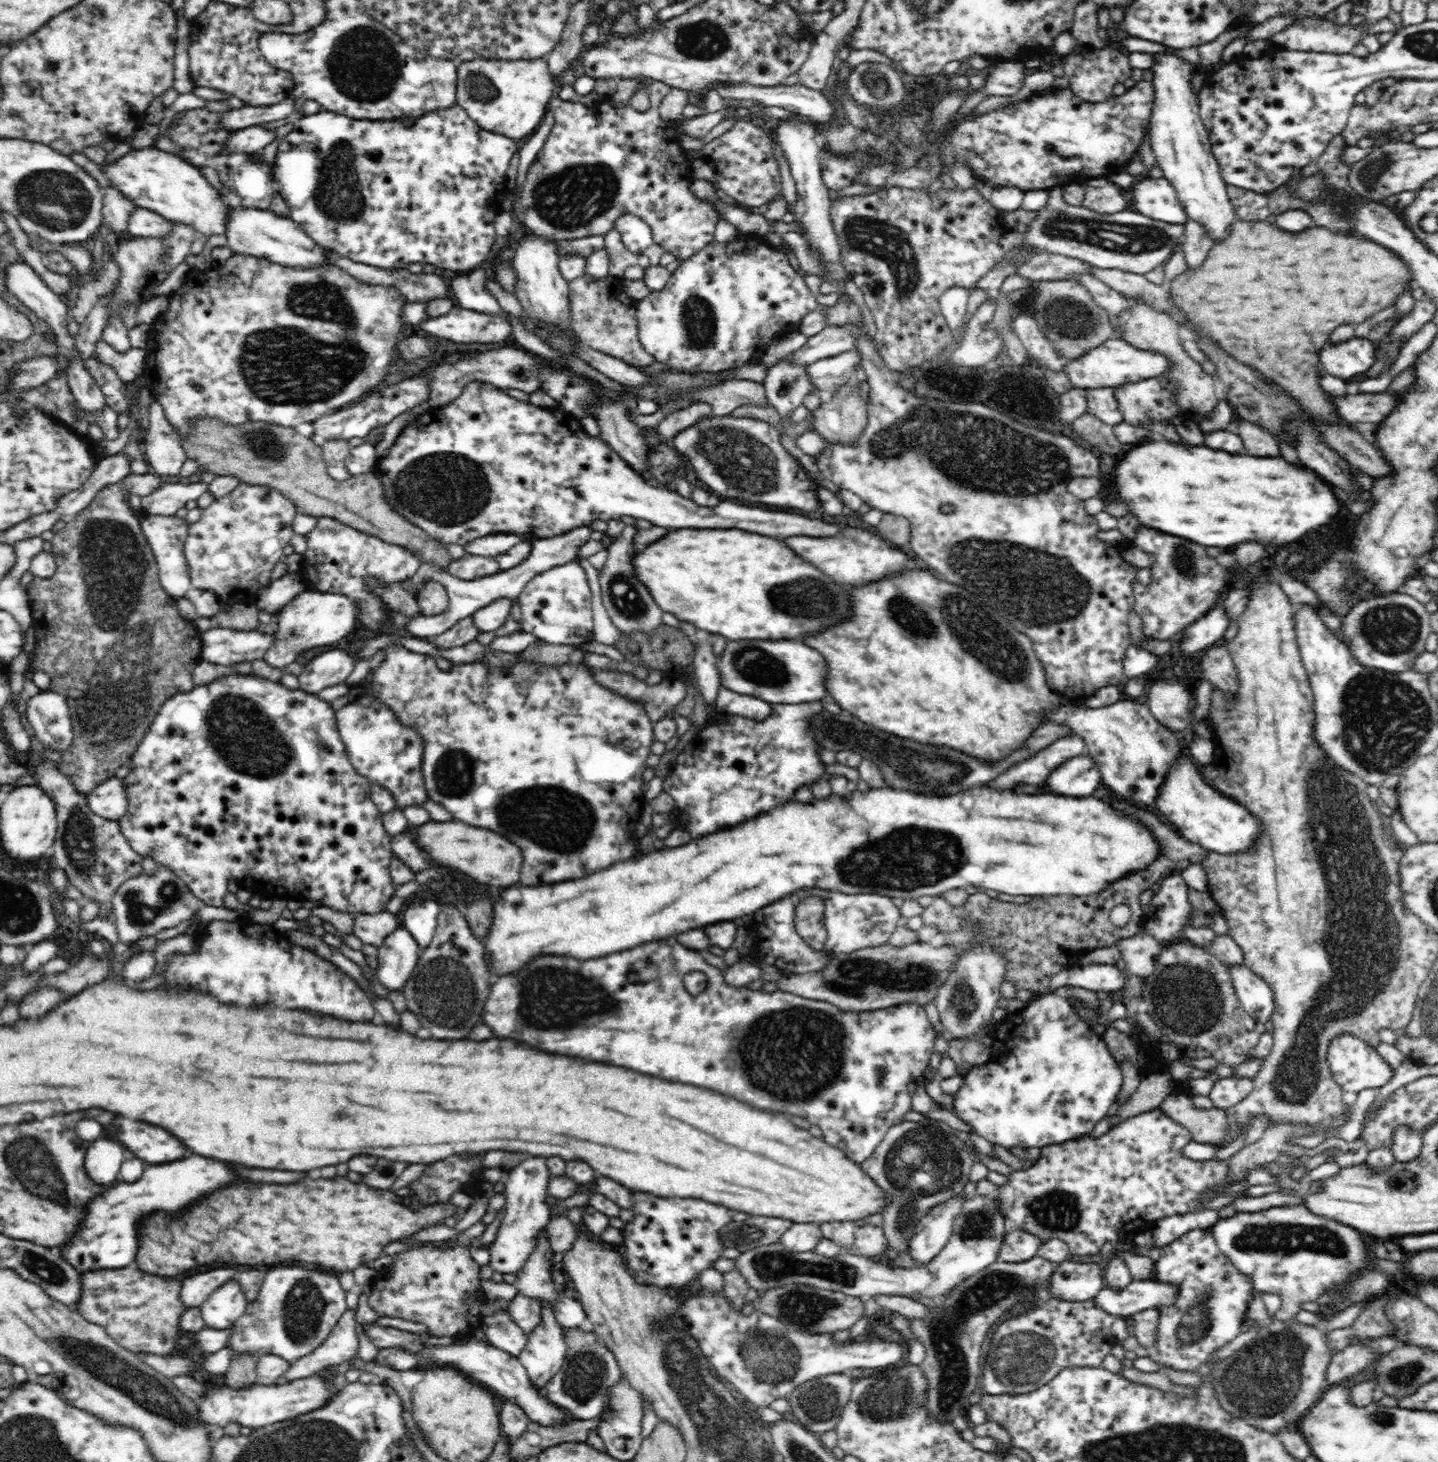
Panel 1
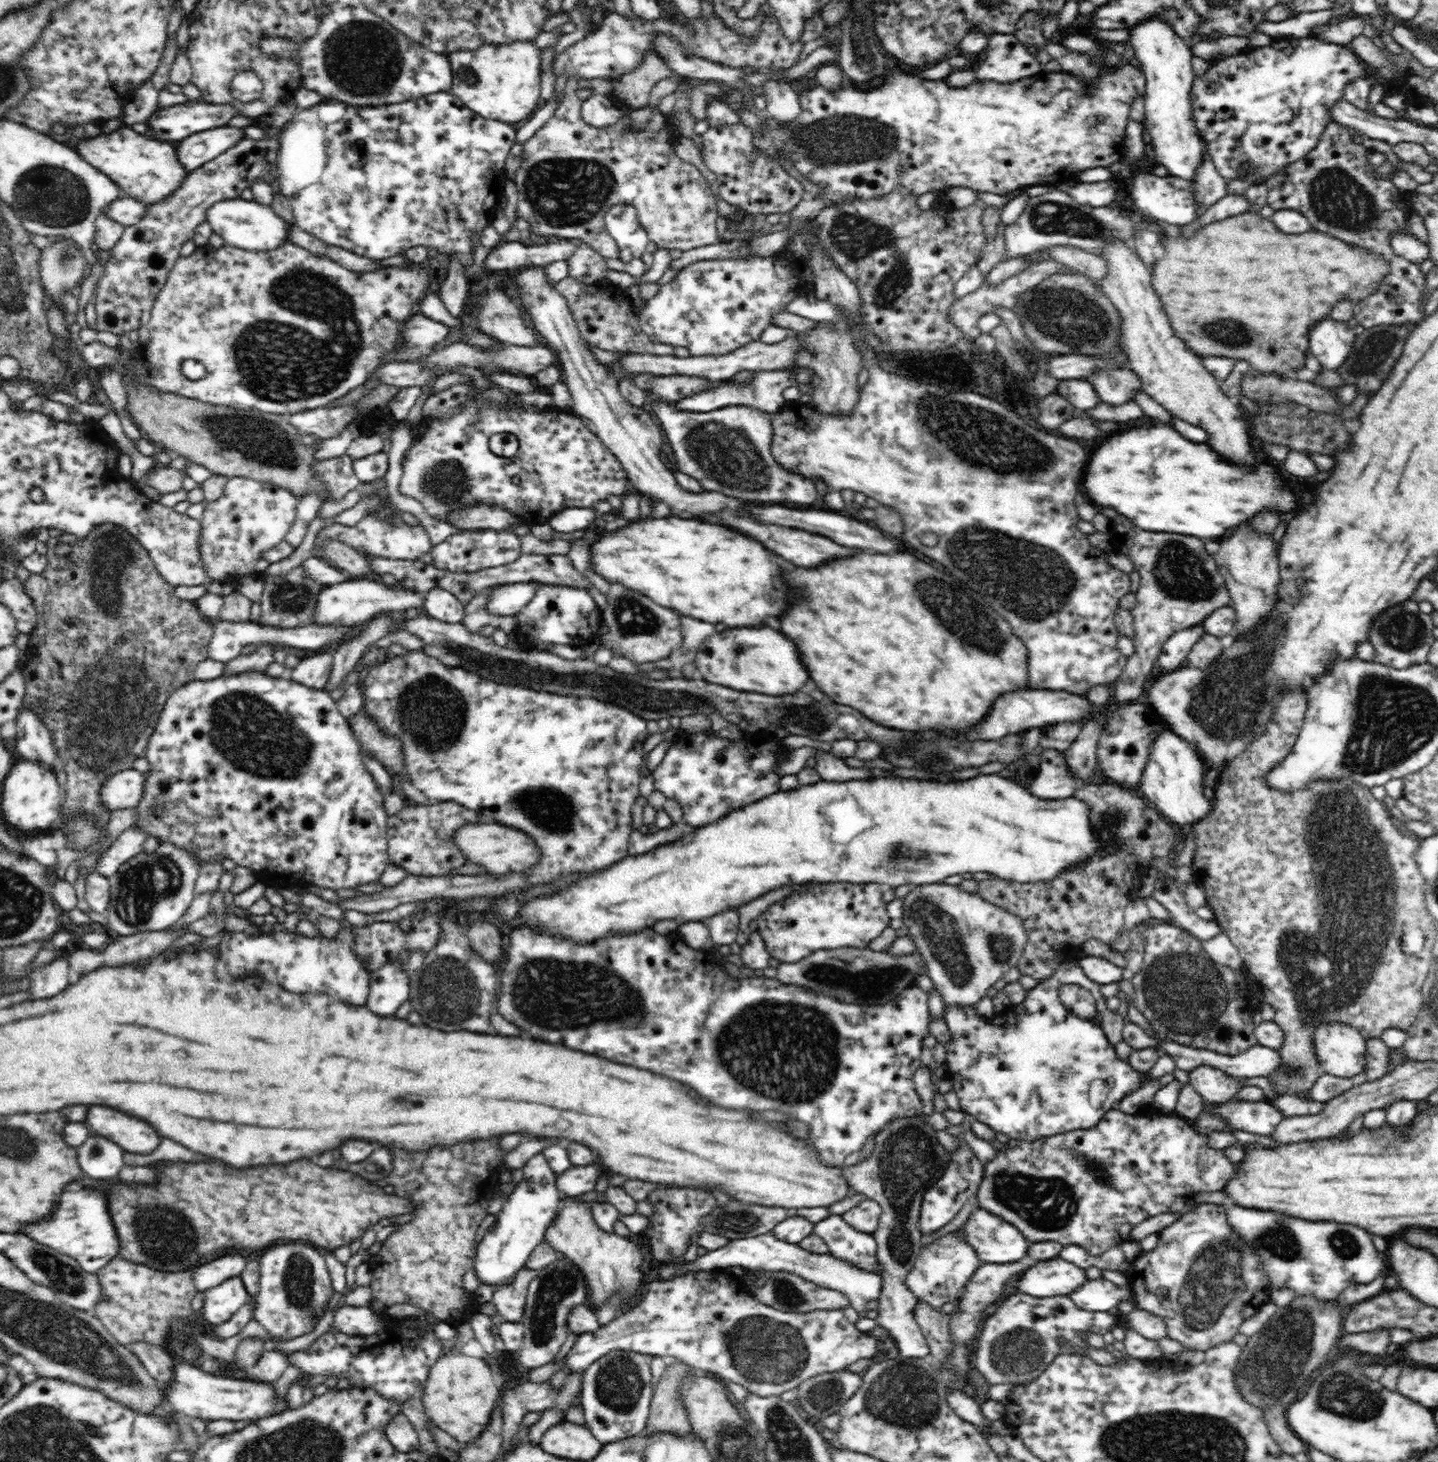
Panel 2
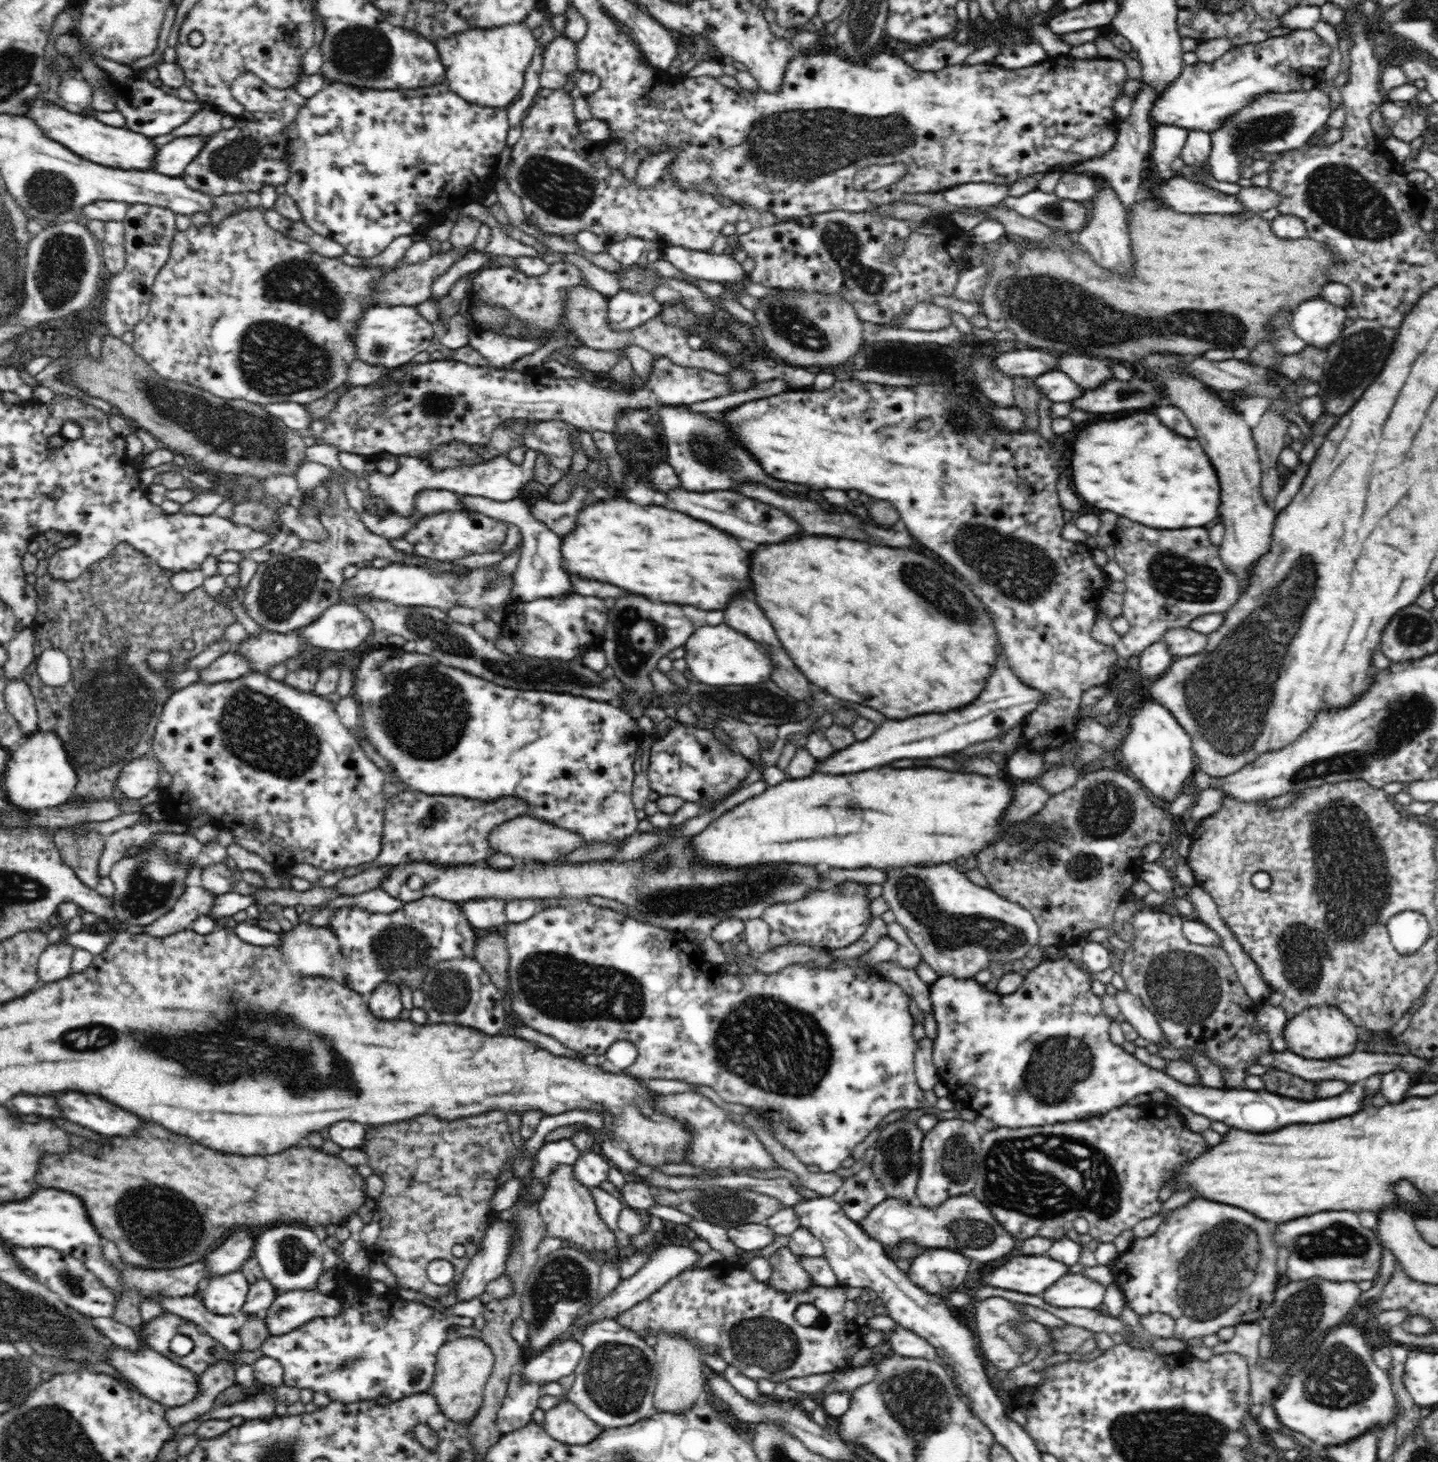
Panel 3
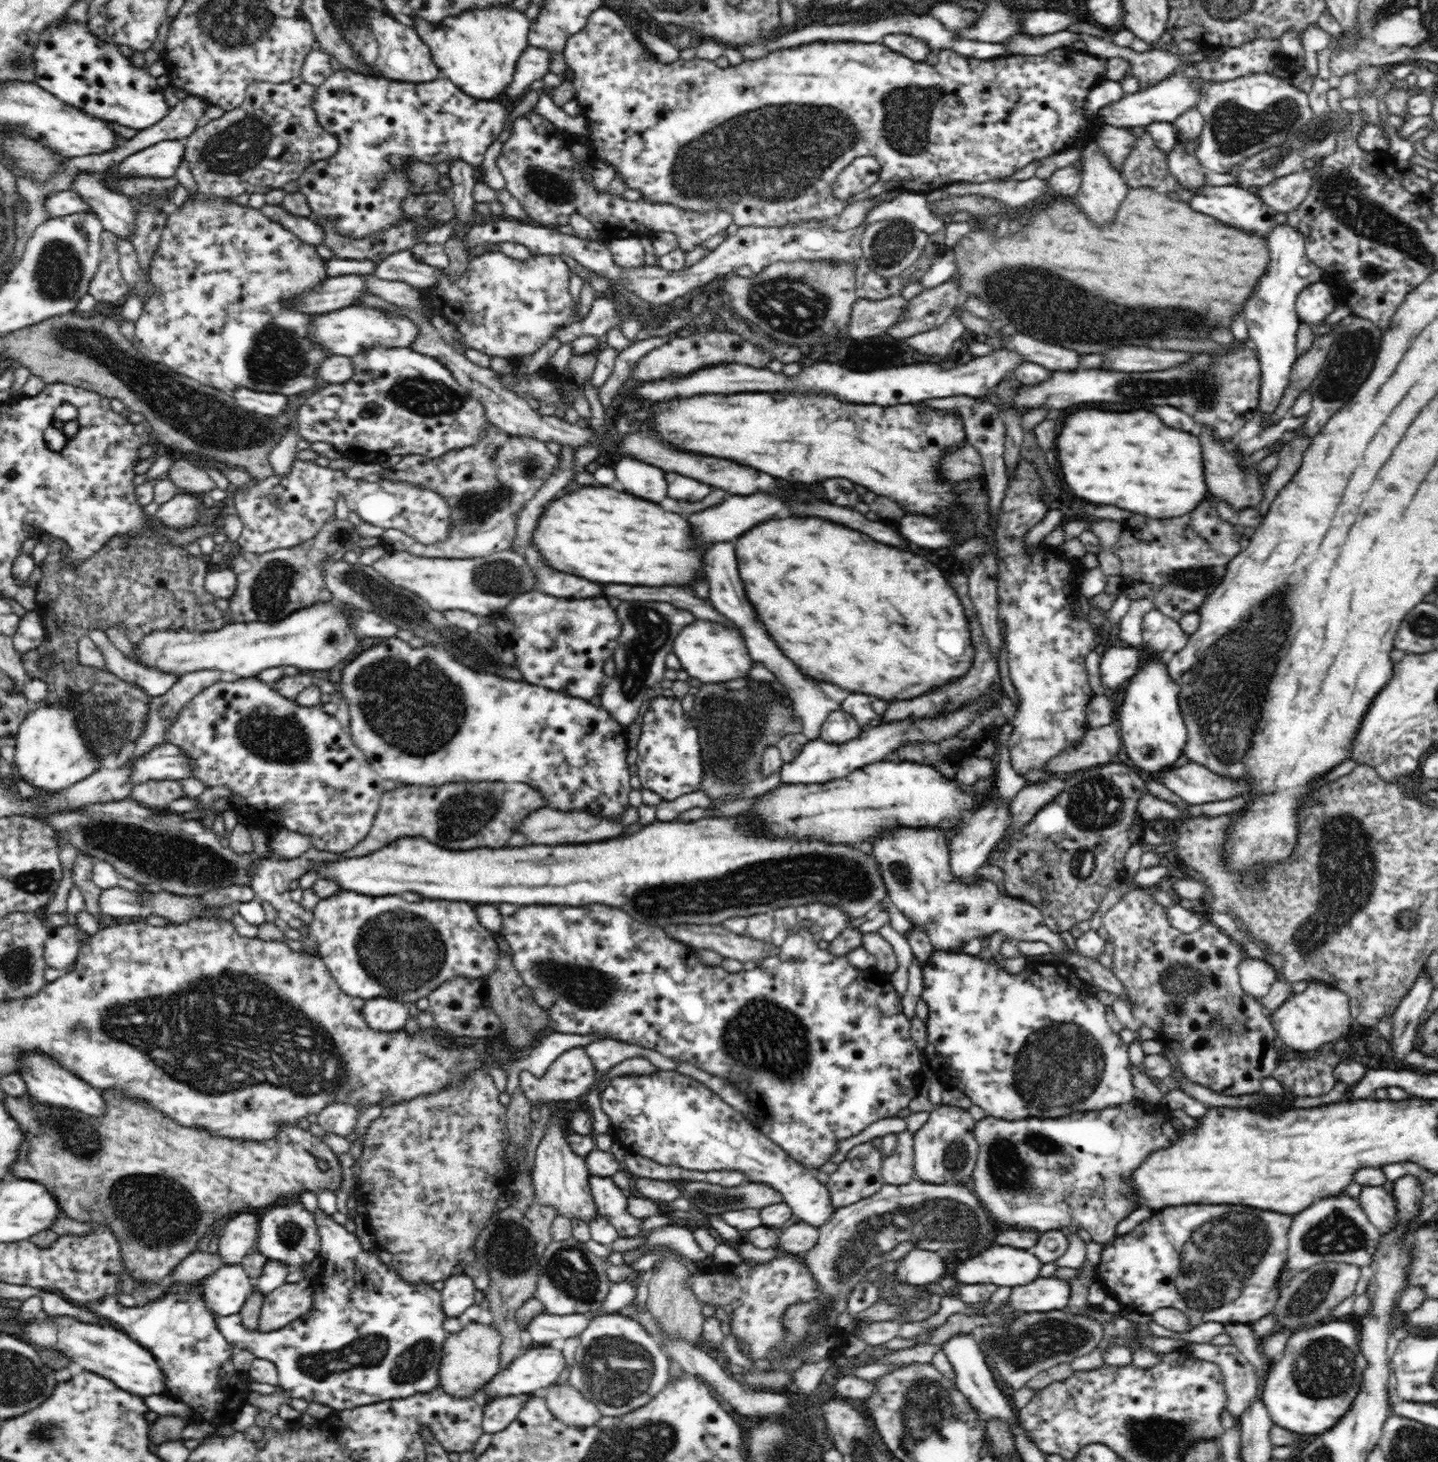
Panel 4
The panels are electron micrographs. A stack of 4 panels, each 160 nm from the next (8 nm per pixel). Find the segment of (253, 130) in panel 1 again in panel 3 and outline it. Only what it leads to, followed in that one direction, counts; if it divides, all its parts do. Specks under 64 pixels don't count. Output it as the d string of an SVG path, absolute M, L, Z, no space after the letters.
M185 136L175 138L172 142L158 148L152 167L159 174L179 177L186 166L196 158L196 154L204 148L205 136Z

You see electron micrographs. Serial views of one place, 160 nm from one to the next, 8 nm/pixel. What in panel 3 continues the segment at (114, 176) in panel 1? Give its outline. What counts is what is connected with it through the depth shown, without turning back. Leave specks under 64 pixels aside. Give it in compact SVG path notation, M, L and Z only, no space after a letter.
M36 99L28 102L26 117L36 121L36 124L46 137L68 147L73 153L90 162L109 166L120 170L136 170L153 172L152 160L156 158L159 146L143 134L124 127L106 125L90 115L72 113L62 107L45 100Z

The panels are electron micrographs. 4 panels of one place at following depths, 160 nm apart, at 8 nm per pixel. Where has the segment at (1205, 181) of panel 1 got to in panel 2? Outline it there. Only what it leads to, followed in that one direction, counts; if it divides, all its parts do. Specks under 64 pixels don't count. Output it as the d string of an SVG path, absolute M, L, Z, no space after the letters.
M1157 16L1128 28L1127 32L1128 44L1139 60L1138 68L1146 77L1144 129L1152 143L1155 159L1159 165L1166 166L1170 175L1193 184L1207 148L1192 117L1190 88L1195 75L1190 64L1191 46L1173 32L1169 22Z

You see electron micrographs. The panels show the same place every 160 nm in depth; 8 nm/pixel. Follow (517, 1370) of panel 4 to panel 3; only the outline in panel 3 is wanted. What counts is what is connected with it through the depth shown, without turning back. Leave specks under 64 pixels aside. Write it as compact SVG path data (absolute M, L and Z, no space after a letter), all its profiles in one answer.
M576 1339L554 1342L544 1351L524 1359L521 1369L524 1379L539 1385L569 1376L582 1358L582 1345Z

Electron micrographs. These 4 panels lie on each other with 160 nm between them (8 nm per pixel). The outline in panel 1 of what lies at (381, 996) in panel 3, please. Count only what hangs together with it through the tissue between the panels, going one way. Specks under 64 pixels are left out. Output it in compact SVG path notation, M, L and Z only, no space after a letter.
M403 929L394 930L384 942L378 947L378 965L376 968L375 980L378 986L384 986L387 992L393 990L403 990L405 982L411 977L412 971L417 965L420 952L418 943L414 941L414 936Z

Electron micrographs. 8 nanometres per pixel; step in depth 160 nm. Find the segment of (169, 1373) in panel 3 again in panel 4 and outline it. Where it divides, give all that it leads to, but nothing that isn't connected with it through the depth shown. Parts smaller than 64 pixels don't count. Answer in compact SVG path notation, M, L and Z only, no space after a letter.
M41 1313L36 1322L26 1325L21 1332L20 1341L32 1344L34 1348L53 1348L60 1350L69 1360L76 1362L84 1371L96 1373L108 1378L129 1393L144 1397L166 1393L166 1377L156 1361L156 1357L132 1340L127 1333L116 1326L86 1324L69 1316L50 1316Z

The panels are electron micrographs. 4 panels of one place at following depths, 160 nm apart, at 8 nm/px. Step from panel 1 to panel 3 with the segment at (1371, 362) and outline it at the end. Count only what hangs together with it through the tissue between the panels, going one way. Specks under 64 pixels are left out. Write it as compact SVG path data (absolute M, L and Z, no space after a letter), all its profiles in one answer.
M1318 298L1298 306L1292 329L1306 344L1330 350L1336 341L1342 339L1340 332L1345 328L1346 319L1344 309Z

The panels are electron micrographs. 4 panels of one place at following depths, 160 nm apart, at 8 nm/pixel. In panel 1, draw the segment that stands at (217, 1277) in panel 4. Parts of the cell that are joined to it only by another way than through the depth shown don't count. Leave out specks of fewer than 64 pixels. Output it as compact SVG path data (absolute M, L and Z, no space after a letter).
M232 1279L225 1282L199 1306L204 1326L216 1330L231 1328L246 1312L248 1303L238 1281Z

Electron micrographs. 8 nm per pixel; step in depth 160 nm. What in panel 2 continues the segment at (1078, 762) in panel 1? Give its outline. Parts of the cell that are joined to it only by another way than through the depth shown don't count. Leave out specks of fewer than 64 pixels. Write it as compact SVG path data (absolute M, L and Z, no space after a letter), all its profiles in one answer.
M1048 748L1040 754L1040 766L1030 777L1028 791L1043 800L1058 800L1074 797L1083 788L1086 780L1074 777L1068 771L1066 757L1059 750Z

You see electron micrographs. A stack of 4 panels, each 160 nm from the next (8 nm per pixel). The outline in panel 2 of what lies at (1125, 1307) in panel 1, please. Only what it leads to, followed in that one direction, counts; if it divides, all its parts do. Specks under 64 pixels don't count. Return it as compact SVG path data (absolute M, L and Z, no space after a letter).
M1104 1278L1088 1280L1078 1290L1070 1292L1070 1300L1082 1310L1108 1312L1117 1308L1120 1302L1132 1302L1132 1289L1127 1285L1117 1286Z

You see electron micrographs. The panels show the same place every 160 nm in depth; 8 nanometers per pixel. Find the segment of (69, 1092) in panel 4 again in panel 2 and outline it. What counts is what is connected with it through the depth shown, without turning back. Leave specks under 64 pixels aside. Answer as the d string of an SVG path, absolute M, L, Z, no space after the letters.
M90 1106L85 1124L92 1134L108 1138L128 1153L150 1154L160 1146L162 1138L146 1122L104 1106Z

